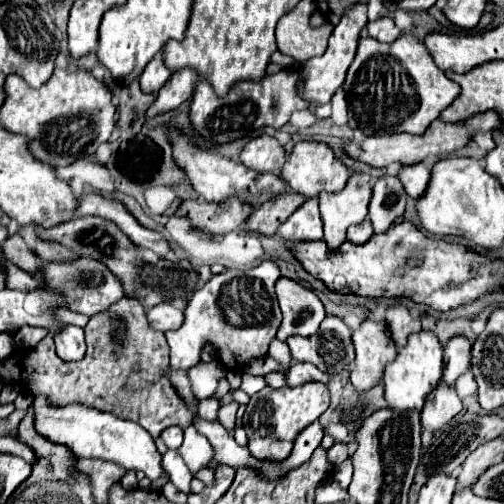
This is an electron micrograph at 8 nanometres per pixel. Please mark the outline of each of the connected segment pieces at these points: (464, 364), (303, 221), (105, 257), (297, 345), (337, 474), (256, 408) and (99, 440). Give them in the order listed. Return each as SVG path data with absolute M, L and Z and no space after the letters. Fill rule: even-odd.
M452 337L444 347L444 383L454 385L456 379L470 369L470 343L466 337Z
M306 199L302 207L298 207L276 231L278 237L284 239L288 247L294 247L294 243L306 243L306 241L318 241L322 239L322 219L318 211L318 199Z
M74 217L66 223L60 223L58 227L50 227L50 229L34 227L34 229L36 229L36 235L44 241L56 241L72 251L78 251L84 257L92 257L92 259L98 259L104 265L108 265L108 269L122 281L128 297L132 297L134 291L142 287L142 283L136 277L138 275L136 267L142 265L144 259L136 253L132 241L112 221L102 219L102 217Z
M326 315L316 335L288 339L292 359L316 365L324 373L340 373L354 361L352 331L342 317Z
M346 459L346 461L342 461L340 465L336 465L332 479L338 481L338 485L340 485L342 489L346 489L346 487L350 485L350 479L352 479L352 461Z
M304 383L298 387L264 387L250 397L244 413L244 431L248 435L248 449L258 459L282 461L290 455L296 435L316 421L328 407L330 395L324 383Z
M46 397L34 399L34 423L36 431L54 443L62 443L74 451L78 457L94 457L104 461L114 461L126 469L142 469L150 481L166 475L162 471L162 455L156 449L152 435L134 421L118 419L112 413L102 413L98 409L90 409L84 405L68 405L54 407L46 401Z

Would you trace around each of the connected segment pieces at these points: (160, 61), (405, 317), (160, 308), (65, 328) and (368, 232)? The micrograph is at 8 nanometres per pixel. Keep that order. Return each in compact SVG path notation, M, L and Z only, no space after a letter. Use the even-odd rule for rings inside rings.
M162 51L158 53L158 55L154 55L154 59L146 65L146 69L144 69L144 73L140 75L140 89L144 91L144 93L152 93L152 95L156 95L160 89L162 89L162 85L170 79L170 69L166 69L166 65L164 65L164 55L162 55Z
M392 305L386 311L386 323L388 323L388 329L390 329L392 339L398 349L402 349L406 345L408 335L422 331L420 319L414 319L404 305Z
M162 301L158 305L154 305L152 309L146 311L148 323L152 329L156 331L170 331L170 329L178 329L184 323L184 315L182 309L174 307L170 301Z
M62 325L60 331L54 333L56 341L56 353L64 361L82 359L86 345L84 345L84 329L76 325Z
M362 221L362 223L352 225L352 227L348 229L348 239L350 239L352 243L358 243L358 245L366 243L366 239L370 239L372 235L374 235L374 231L372 231L372 227L370 227L368 221Z

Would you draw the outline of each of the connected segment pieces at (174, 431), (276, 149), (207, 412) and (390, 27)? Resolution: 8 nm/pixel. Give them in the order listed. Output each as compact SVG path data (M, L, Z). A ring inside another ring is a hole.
M170 427L170 429L164 429L160 439L166 443L168 449L177 450L182 445L182 435L184 431L180 427Z
M258 135L244 147L240 161L258 173L280 175L282 163L286 163L286 149L278 143L278 139L270 135Z
M204 399L200 401L200 407L198 407L198 415L208 419L208 421L218 421L218 401L216 399Z
M380 17L376 21L368 21L366 25L368 35L382 41L382 43L392 43L394 39L400 37L400 29L396 27L396 23L390 17Z

